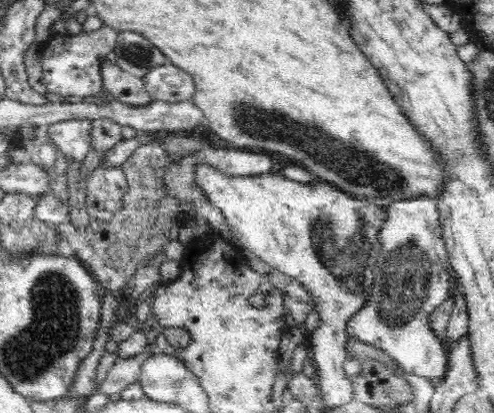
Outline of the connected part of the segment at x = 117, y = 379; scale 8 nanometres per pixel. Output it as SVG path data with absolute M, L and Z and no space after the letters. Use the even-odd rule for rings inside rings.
M149 342L141 353L133 357L118 358L107 372L106 378L98 385L96 392L108 396L119 395L131 383L138 382L137 379L140 377L142 363L158 352L156 342Z

